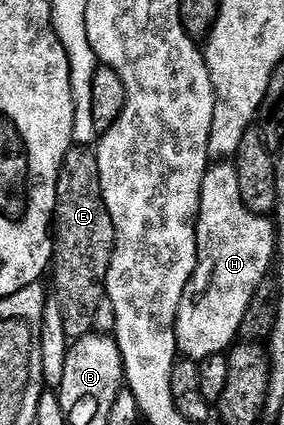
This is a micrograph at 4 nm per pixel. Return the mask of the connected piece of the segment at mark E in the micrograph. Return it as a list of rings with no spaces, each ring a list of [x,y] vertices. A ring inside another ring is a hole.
[[[84,145],[71,146],[64,157],[64,166],[57,179],[57,209],[52,224],[54,253],[52,272],[54,279],[54,303],[59,307],[64,321],[64,333],[70,341],[82,339],[95,330],[95,319],[98,305],[106,296],[108,269],[115,245],[115,226],[112,225],[111,214],[103,199],[103,187],[100,185],[99,161],[97,152]]]

